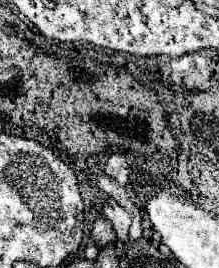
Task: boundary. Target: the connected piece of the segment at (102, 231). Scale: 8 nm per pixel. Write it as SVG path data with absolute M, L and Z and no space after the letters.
M97 216L97 218L95 218L95 224L93 224L93 228L91 228L91 238L95 240L95 244L97 244L99 248L103 248L103 246L115 242L115 240L117 240L117 234L115 234L111 222L107 222L103 216Z

